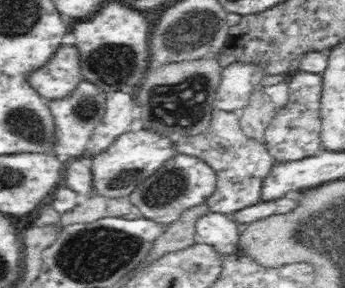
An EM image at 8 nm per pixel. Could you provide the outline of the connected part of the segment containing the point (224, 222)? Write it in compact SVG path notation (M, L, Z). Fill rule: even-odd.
M210 211L199 219L195 231L204 239L204 244L214 247L224 257L240 252L237 224L232 216Z

